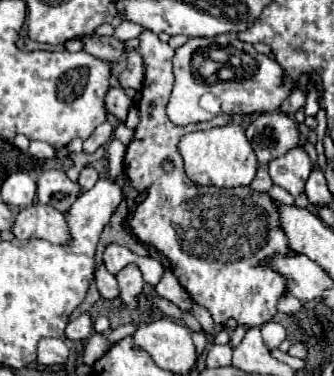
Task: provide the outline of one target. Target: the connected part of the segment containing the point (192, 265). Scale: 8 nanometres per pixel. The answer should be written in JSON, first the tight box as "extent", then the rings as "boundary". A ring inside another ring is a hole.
{"extent":[124,29,290,327],"boundary":[[[142,29],[138,37],[140,45],[138,51],[144,59],[144,87],[140,91],[140,101],[138,101],[138,115],[140,123],[136,127],[136,135],[132,143],[126,149],[124,155],[124,169],[130,179],[130,183],[136,189],[146,189],[148,195],[146,199],[128,215],[128,227],[134,233],[134,237],[140,243],[156,247],[160,253],[164,253],[170,259],[172,273],[180,281],[180,285],[188,291],[188,295],[202,307],[206,307],[218,327],[226,325],[226,319],[234,317],[238,325],[248,325],[248,327],[260,327],[268,323],[276,315],[276,301],[286,293],[286,281],[284,277],[270,269],[270,267],[260,267],[260,263],[272,255],[272,253],[290,253],[288,239],[280,227],[278,221],[278,211],[274,201],[264,195],[256,193],[250,187],[236,187],[236,189],[218,189],[218,187],[202,187],[192,183],[182,165],[182,157],[178,151],[178,143],[186,133],[192,131],[202,131],[202,129],[212,129],[212,127],[222,127],[232,121],[232,115],[216,115],[210,121],[202,123],[190,123],[184,127],[176,127],[168,115],[166,115],[166,105],[170,99],[174,75],[172,75],[172,57],[174,49],[168,43],[162,43],[154,31]],[[164,159],[174,159],[176,169],[172,173],[162,171],[162,161]]]}

